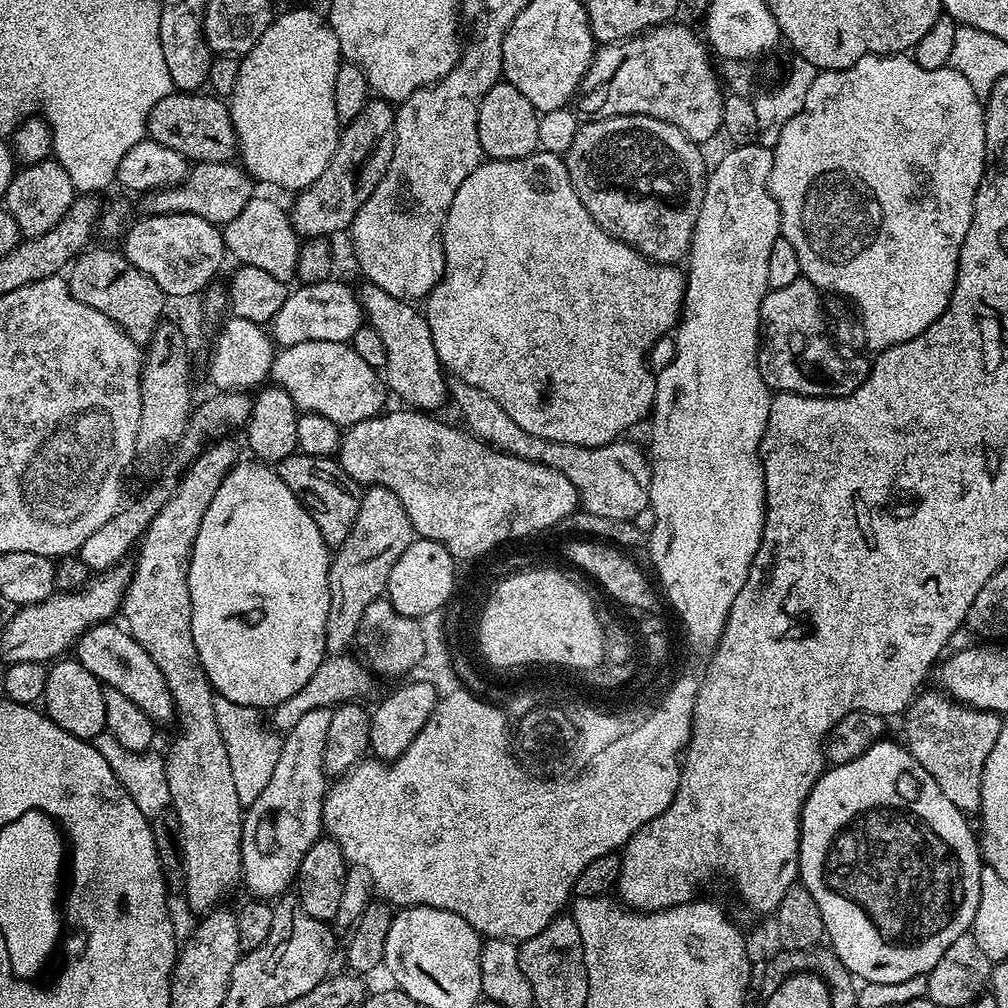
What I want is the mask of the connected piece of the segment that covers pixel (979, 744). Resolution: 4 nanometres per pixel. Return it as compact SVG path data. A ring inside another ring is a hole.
M921 691L908 705L904 736L909 754L938 782L942 794L965 814L979 813L982 802L982 770L994 742L998 742L1001 717L994 712L959 703L943 691Z

